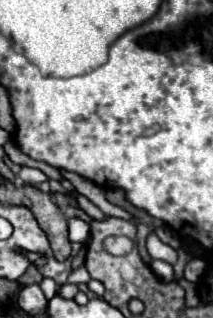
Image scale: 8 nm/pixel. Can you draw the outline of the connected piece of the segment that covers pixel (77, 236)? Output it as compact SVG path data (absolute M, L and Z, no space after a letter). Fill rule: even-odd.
M68 218L68 228L70 228L70 240L72 242L86 242L86 236L88 236L88 222L84 222L82 218Z

